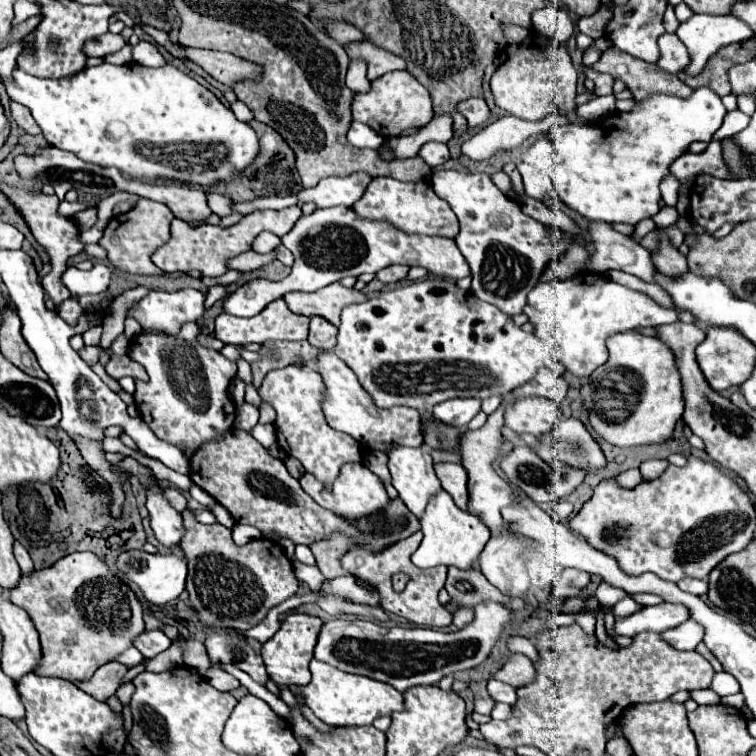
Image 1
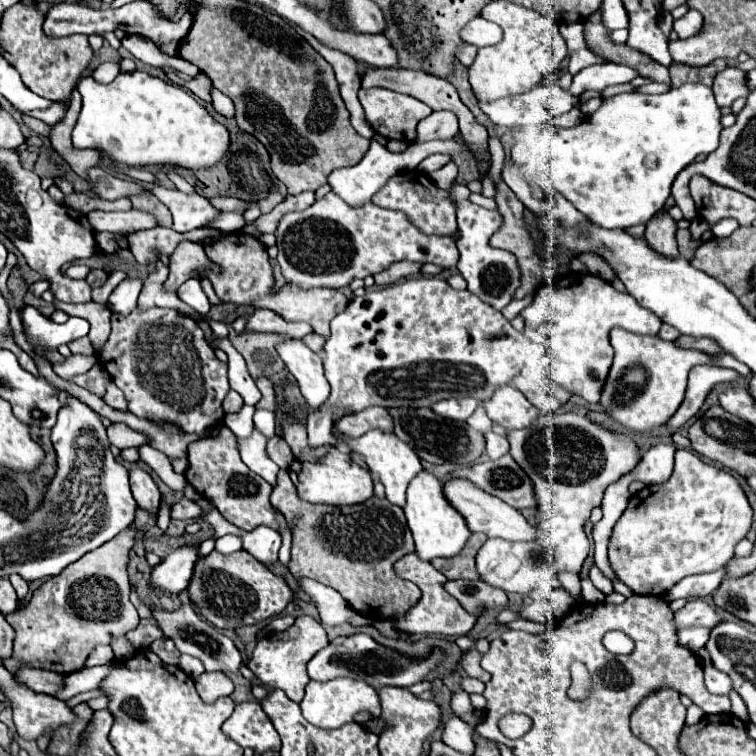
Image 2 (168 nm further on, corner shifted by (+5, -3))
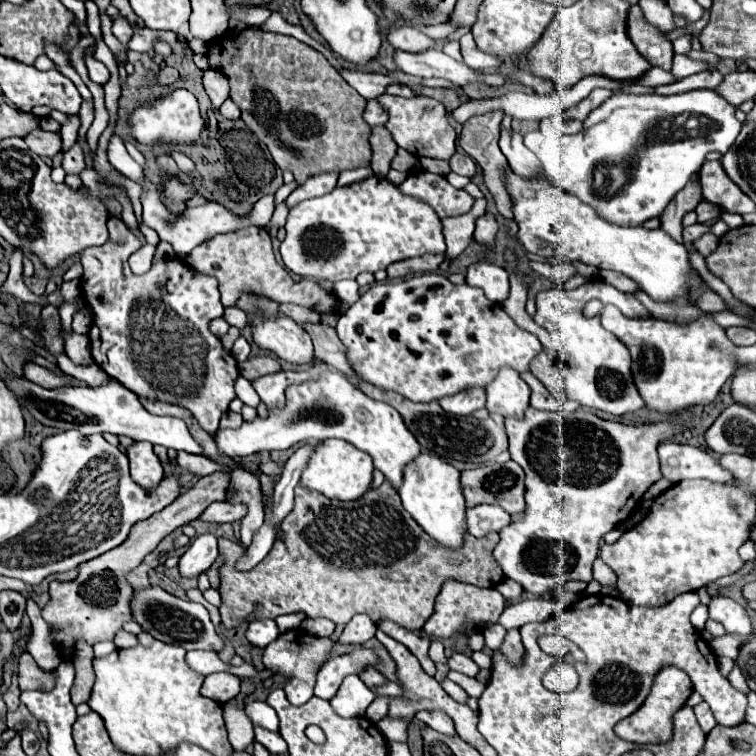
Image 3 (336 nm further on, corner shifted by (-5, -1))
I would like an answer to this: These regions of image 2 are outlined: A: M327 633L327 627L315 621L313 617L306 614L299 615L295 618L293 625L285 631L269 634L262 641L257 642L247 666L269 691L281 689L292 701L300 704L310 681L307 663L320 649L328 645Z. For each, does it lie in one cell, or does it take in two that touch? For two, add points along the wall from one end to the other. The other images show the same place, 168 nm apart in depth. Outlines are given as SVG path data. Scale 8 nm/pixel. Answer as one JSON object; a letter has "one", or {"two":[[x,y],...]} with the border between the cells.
{"A":"one"}

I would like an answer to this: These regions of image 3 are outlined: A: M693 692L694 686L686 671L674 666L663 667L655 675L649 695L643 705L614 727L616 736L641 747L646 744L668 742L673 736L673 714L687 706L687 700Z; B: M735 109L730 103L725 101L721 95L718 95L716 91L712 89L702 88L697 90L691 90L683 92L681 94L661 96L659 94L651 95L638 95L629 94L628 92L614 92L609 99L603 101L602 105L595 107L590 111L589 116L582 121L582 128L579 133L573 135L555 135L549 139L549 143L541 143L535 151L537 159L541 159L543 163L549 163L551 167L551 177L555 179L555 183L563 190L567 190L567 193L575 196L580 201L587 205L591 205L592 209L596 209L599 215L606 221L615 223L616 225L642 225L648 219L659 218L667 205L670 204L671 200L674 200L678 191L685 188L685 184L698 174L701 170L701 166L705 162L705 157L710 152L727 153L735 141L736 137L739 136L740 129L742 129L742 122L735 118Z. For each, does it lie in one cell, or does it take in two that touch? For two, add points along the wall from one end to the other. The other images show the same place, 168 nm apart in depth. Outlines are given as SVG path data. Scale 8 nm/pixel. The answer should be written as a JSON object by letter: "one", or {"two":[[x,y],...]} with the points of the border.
{"A":"one","B":"one"}

